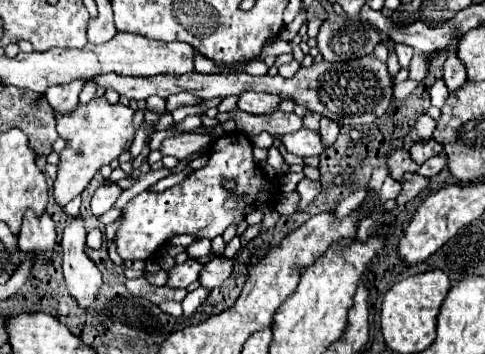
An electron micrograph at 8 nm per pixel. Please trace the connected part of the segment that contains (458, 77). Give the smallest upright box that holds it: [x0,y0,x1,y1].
[444,41,466,93]

